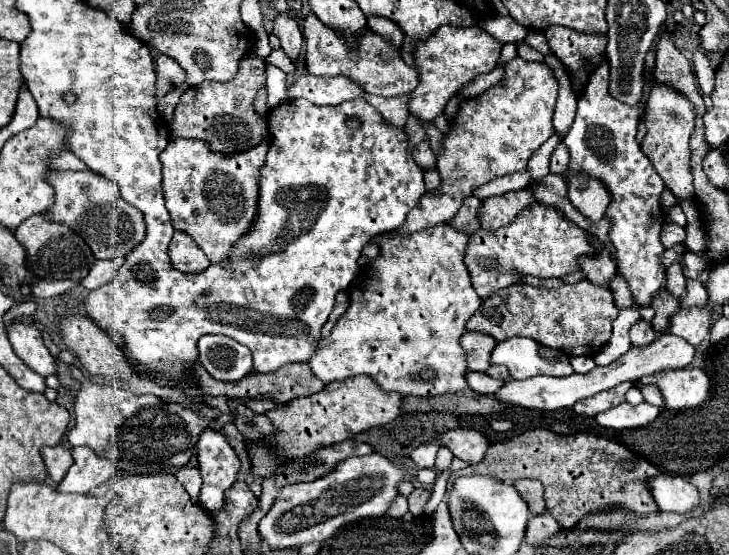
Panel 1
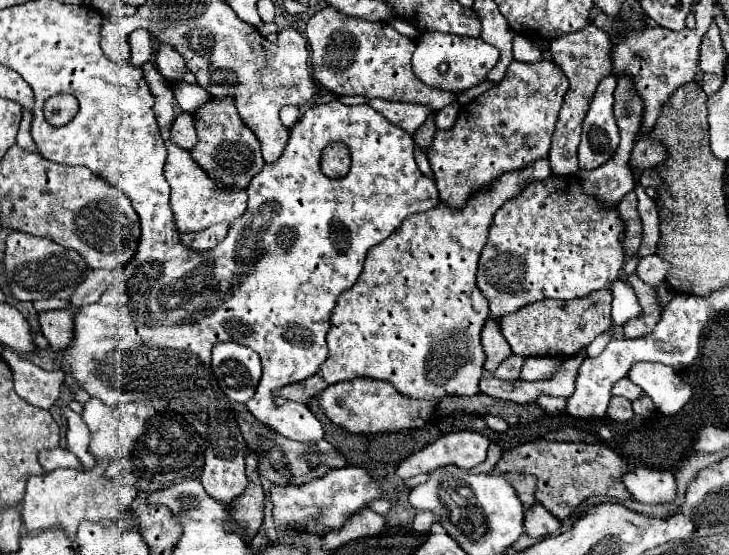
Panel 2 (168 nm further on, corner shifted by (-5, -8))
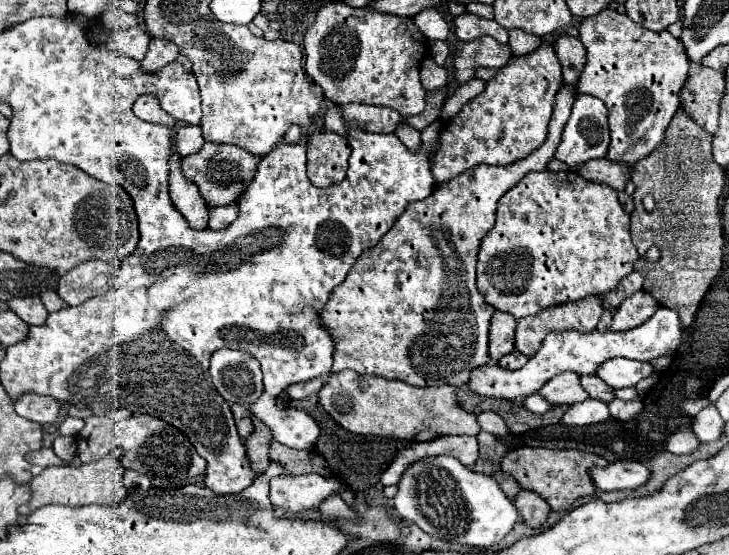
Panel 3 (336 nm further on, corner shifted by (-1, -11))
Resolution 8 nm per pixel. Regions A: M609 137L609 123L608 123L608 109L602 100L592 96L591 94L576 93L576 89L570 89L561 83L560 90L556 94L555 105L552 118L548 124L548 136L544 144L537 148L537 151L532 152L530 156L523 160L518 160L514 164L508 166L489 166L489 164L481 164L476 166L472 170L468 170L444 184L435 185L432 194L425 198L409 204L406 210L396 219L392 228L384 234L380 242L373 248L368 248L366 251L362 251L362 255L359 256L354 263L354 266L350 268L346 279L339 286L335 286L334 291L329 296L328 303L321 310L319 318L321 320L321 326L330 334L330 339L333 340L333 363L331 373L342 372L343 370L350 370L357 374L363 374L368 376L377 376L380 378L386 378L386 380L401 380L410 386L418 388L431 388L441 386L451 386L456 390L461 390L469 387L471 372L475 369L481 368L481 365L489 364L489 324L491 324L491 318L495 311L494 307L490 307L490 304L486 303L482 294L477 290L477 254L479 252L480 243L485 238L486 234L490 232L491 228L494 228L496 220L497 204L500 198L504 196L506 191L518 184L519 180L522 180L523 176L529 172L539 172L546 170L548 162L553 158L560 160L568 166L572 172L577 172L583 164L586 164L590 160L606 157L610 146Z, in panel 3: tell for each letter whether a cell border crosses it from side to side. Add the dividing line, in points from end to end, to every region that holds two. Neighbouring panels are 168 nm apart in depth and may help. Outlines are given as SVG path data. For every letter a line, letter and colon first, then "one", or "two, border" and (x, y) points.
A: two, border (576, 93), (569, 117), (564, 122), (553, 153), (554, 157)

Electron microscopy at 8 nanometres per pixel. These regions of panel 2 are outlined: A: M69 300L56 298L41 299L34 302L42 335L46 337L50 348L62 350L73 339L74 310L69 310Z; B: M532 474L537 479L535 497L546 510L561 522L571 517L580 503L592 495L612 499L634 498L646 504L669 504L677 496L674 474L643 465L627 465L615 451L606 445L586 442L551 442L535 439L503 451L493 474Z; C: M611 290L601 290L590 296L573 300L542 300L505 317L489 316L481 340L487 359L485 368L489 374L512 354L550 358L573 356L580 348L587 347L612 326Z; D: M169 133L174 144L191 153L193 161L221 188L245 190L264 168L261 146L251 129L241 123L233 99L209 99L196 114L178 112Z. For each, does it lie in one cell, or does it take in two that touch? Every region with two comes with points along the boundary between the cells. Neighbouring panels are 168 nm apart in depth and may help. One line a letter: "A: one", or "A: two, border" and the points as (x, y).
A: two, border (68, 309), (48, 309), (38, 312)
B: two, border (630, 467), (621, 477), (621, 482), (631, 497)
C: two, border (497, 318), (496, 320), (501, 332), (513, 353)
D: two, border (193, 114), (197, 140), (191, 151)

